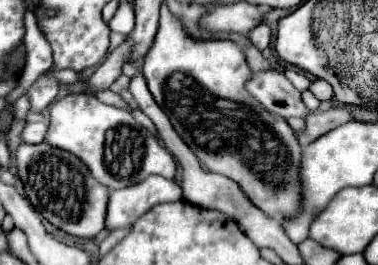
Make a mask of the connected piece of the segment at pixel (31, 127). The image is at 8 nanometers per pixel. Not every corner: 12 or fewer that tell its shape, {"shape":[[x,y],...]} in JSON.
{"shape":[[42,122],[28,124],[22,132],[24,142],[44,142],[48,126]]}

